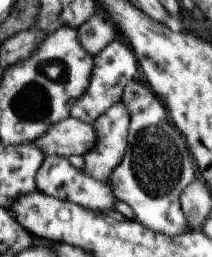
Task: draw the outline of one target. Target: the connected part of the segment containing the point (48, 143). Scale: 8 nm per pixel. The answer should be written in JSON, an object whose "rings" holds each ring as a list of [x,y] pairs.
{"rings":[[[70,116],[48,126],[44,133],[40,134],[34,144],[43,156],[81,156],[88,152],[96,142],[96,133],[91,124]]]}

